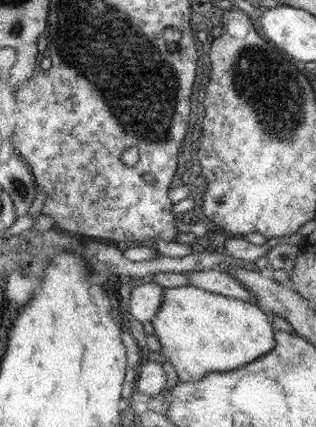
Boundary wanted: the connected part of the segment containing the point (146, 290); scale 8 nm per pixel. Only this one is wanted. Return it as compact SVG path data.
M139 283L131 288L128 300L128 314L141 324L151 322L161 304L163 288L151 283Z

